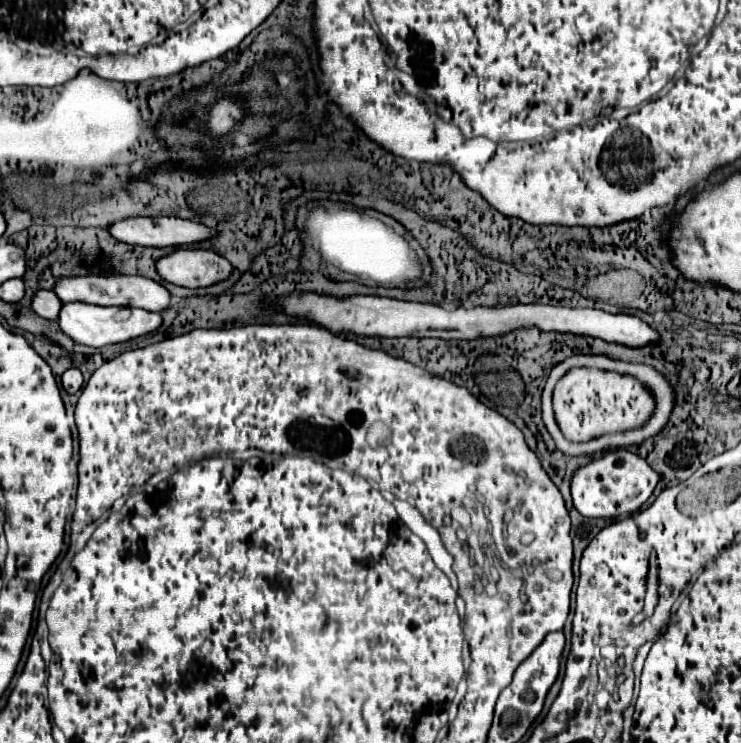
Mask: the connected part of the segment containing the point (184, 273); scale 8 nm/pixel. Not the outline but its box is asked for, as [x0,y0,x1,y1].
[158,249,232,287]

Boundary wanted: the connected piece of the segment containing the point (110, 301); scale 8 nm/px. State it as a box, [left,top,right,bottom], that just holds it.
[54,275,170,313]

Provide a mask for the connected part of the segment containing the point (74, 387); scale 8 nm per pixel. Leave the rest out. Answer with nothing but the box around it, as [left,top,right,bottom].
[62,367,84,395]

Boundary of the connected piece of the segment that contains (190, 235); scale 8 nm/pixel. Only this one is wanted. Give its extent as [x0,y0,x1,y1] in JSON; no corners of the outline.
[108,217,218,247]

